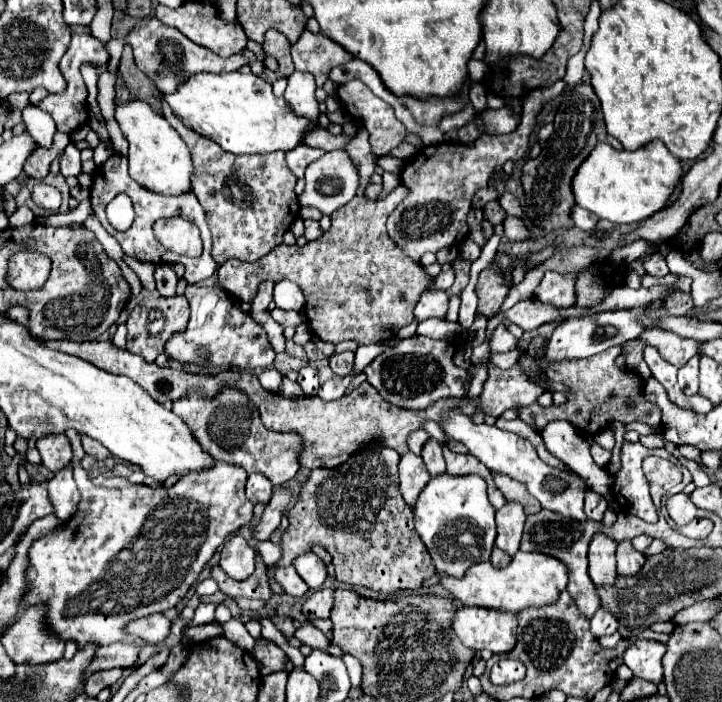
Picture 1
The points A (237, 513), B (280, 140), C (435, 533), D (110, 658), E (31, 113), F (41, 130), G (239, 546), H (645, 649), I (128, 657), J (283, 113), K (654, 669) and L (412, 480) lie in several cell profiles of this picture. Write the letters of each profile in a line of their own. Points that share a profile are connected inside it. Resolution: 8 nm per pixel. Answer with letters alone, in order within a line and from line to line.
A
B J
C
D I
E F
G
H K
L

